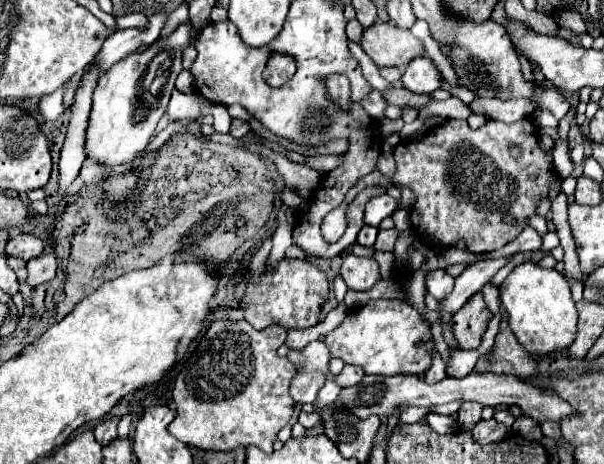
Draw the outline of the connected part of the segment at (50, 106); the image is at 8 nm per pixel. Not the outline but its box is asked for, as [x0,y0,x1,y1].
[38,85,66,121]

